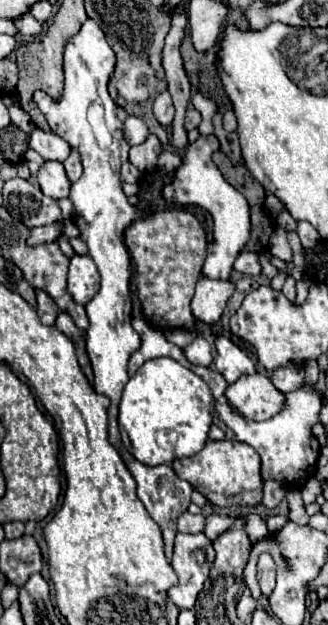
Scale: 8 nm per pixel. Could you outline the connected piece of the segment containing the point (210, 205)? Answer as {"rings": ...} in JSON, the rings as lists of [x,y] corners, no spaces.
{"rings":[[[201,136],[197,142],[189,144],[185,148],[185,162],[177,170],[175,180],[171,186],[163,188],[163,196],[169,202],[175,204],[195,204],[207,210],[213,216],[213,242],[209,244],[209,254],[205,260],[205,266],[201,270],[203,276],[213,280],[229,280],[233,272],[235,256],[243,250],[243,246],[249,240],[251,234],[251,222],[249,222],[249,204],[247,198],[235,190],[221,174],[221,170],[213,162],[213,152],[219,148],[219,142],[215,136]]]}

